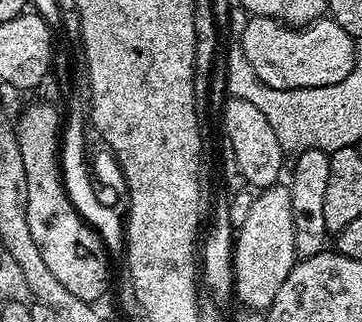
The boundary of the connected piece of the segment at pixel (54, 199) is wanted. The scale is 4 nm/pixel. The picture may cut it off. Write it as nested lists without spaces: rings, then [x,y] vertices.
[[[35,103],[32,107],[25,108],[23,116],[17,119],[17,134],[21,145],[21,157],[25,161],[25,177],[29,181],[29,233],[33,233],[33,241],[37,241],[37,249],[41,249],[41,257],[45,266],[49,268],[49,273],[53,273],[53,277],[57,277],[57,281],[61,281],[61,285],[65,285],[65,289],[73,293],[73,297],[92,305],[98,304],[98,299],[107,291],[107,278],[111,275],[110,269],[107,268],[109,252],[104,247],[102,237],[74,207],[64,187],[60,164],[61,117],[59,121],[58,109],[50,107],[47,103]]]

